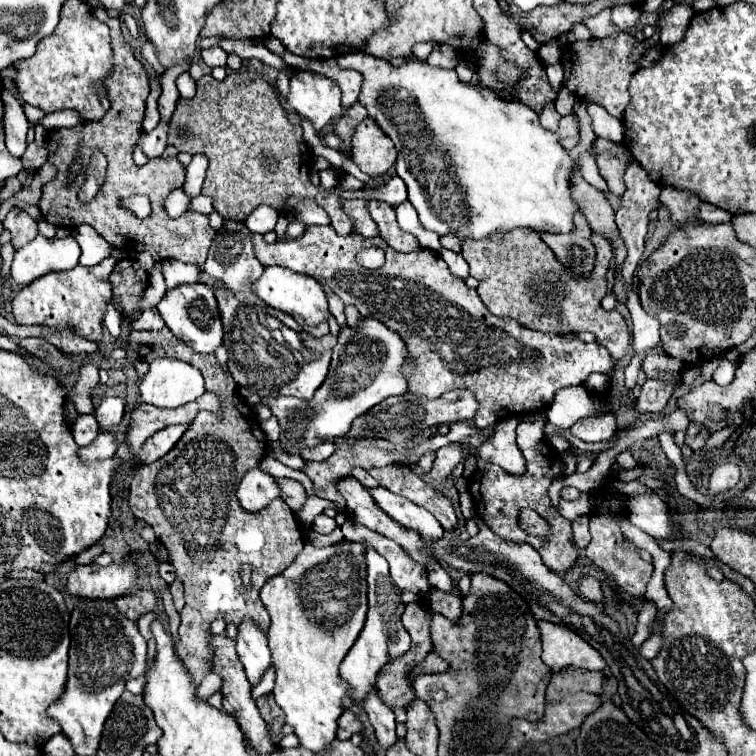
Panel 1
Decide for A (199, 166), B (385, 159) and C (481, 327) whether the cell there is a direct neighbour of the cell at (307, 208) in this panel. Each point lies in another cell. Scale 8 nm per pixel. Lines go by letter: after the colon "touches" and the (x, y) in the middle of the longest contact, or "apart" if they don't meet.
A: apart
B: apart
C: touches (318, 224)

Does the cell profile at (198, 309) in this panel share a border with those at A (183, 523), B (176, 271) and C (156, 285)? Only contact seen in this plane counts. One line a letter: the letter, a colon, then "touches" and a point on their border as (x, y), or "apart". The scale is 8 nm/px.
A: touches (186, 343)
B: touches (181, 284)
C: touches (162, 297)

